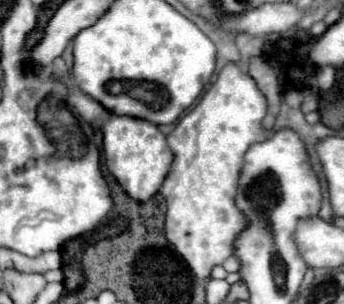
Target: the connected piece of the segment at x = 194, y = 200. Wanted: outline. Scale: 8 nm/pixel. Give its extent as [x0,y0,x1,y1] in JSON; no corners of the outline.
[161,63,267,279]

